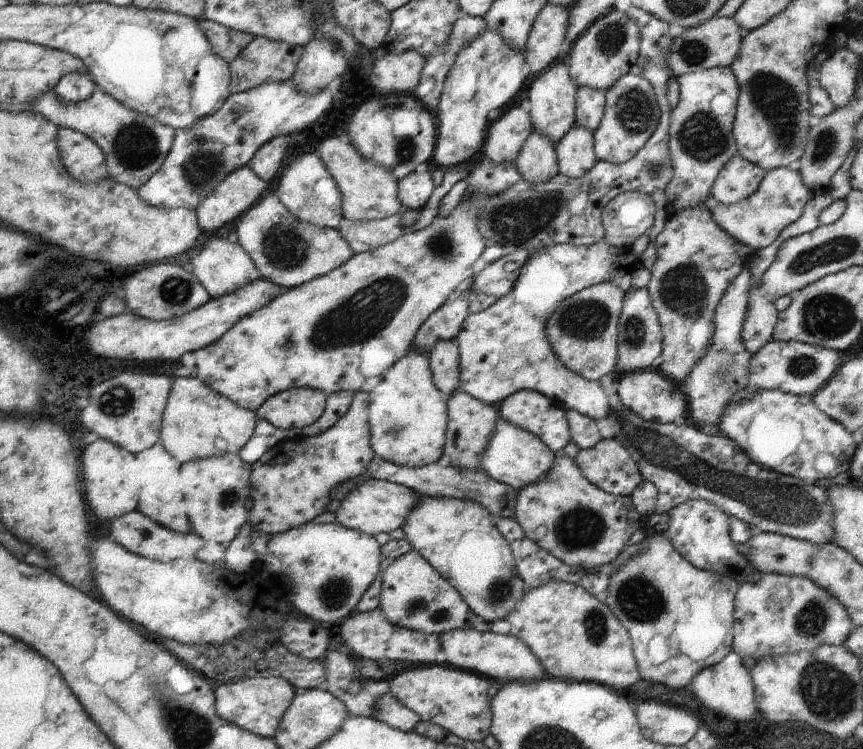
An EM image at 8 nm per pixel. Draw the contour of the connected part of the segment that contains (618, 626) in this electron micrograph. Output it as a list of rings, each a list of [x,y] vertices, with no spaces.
[[[550,582],[524,593],[524,598],[508,614],[510,635],[519,638],[536,655],[548,676],[568,680],[596,682],[624,692],[624,688],[640,680],[638,665],[633,653],[632,641],[626,627],[614,616],[602,598],[588,594],[584,588],[569,582]]]

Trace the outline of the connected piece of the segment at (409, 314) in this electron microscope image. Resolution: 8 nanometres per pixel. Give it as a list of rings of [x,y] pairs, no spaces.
[[[481,154],[475,158],[471,168],[471,173],[466,179],[468,186],[465,190],[462,202],[452,210],[451,214],[444,216],[444,218],[437,215],[430,226],[416,232],[410,232],[409,230],[403,231],[400,238],[397,238],[394,242],[390,242],[390,244],[380,246],[380,248],[376,248],[376,250],[355,253],[346,264],[335,268],[332,272],[305,282],[296,288],[288,289],[286,292],[282,292],[276,296],[274,300],[270,300],[270,302],[260,308],[260,310],[252,312],[250,316],[240,318],[230,330],[226,330],[226,334],[224,334],[222,338],[218,338],[216,342],[212,342],[212,344],[208,344],[208,346],[194,351],[197,368],[196,377],[212,388],[212,390],[215,390],[217,393],[228,398],[228,400],[234,402],[234,404],[238,404],[238,406],[242,406],[242,408],[252,411],[256,411],[257,408],[271,396],[290,388],[314,388],[324,392],[326,395],[344,391],[372,392],[372,390],[376,388],[376,385],[380,384],[380,380],[384,378],[384,372],[386,372],[388,368],[392,368],[396,360],[400,360],[402,356],[408,354],[408,351],[413,347],[412,342],[418,329],[426,322],[426,319],[433,312],[436,312],[450,296],[464,287],[468,280],[473,278],[472,266],[474,266],[474,262],[480,258],[480,254],[482,254],[484,249],[490,244],[489,241],[480,236],[478,226],[476,226],[478,212],[480,212],[480,208],[478,208],[478,204],[476,204],[476,198],[478,198],[478,196],[486,196],[486,198],[500,196],[508,186],[522,181],[520,173],[516,170],[515,163],[504,162],[504,164],[494,164],[488,157]]]

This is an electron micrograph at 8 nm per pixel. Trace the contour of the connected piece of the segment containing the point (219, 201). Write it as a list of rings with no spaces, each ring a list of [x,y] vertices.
[[[249,166],[238,168],[238,170],[234,170],[234,172],[228,174],[228,176],[214,188],[214,192],[212,192],[208,198],[204,198],[204,200],[196,206],[196,220],[198,220],[201,230],[206,234],[212,232],[212,230],[216,230],[216,228],[220,228],[220,226],[224,228],[228,222],[233,226],[242,214],[248,212],[248,210],[254,206],[254,203],[257,203],[258,199],[269,190],[270,184],[258,178],[256,173]]]

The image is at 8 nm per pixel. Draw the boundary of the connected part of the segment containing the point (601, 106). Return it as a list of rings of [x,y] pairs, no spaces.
[[[579,88],[576,97],[575,124],[594,132],[602,120],[605,109],[605,90]]]

